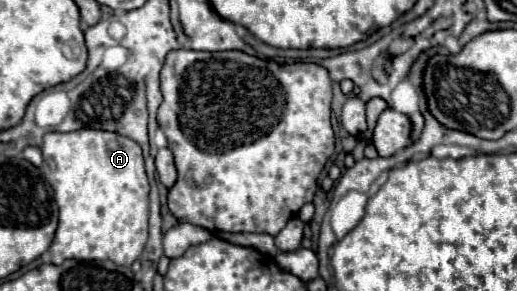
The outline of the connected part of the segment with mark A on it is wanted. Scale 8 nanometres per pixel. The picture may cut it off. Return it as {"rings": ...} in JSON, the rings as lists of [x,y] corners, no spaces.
{"rings":[[[84,128],[84,130],[78,130],[78,132],[48,132],[44,136],[44,144],[42,144],[42,156],[44,156],[44,164],[42,164],[42,174],[44,178],[50,182],[52,190],[54,190],[54,200],[58,204],[58,230],[56,230],[56,236],[54,236],[54,242],[50,244],[50,254],[52,254],[52,264],[62,264],[64,260],[68,258],[74,258],[74,260],[112,260],[120,266],[130,266],[144,250],[144,244],[148,240],[148,192],[150,192],[150,186],[148,186],[148,176],[144,172],[144,160],[142,160],[142,150],[140,146],[130,140],[130,138],[124,138],[116,132],[106,132],[106,130],[90,130],[90,128]]]}

